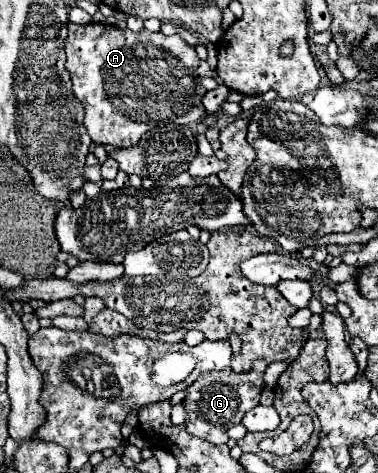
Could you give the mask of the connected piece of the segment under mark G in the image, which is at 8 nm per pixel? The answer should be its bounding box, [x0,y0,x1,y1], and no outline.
[184,361,266,445]

